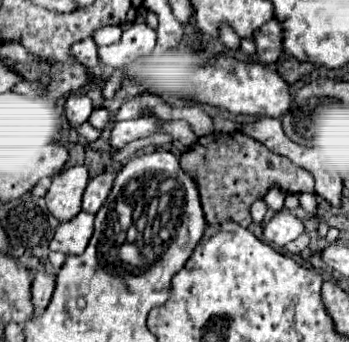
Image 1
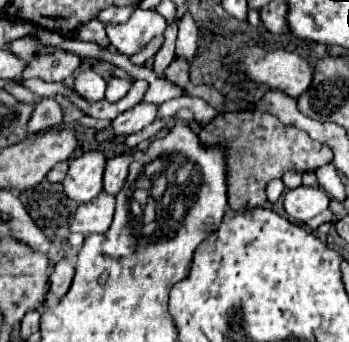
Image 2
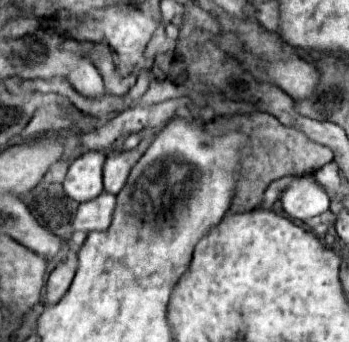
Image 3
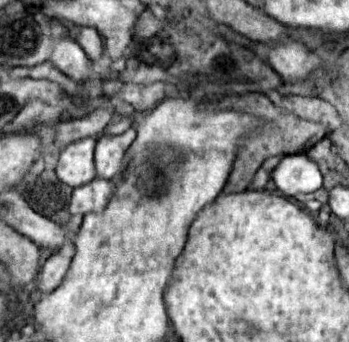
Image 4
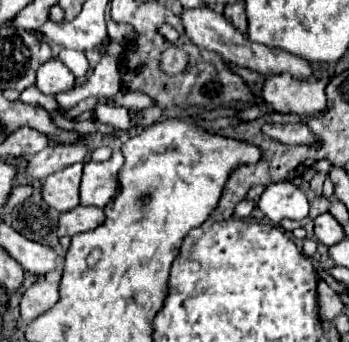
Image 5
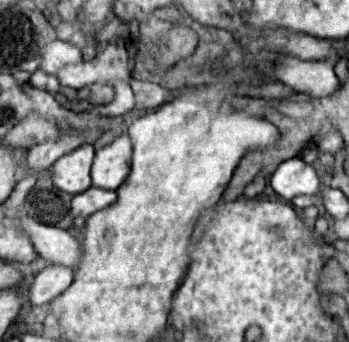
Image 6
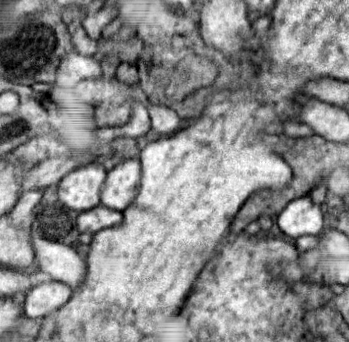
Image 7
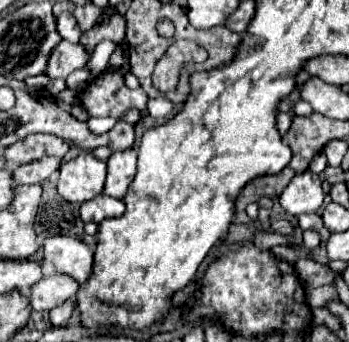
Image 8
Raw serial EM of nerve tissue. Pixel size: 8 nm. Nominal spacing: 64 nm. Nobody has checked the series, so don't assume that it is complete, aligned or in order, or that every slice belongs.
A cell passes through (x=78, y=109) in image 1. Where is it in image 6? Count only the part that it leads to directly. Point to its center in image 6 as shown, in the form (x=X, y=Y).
(x=58, y=55)

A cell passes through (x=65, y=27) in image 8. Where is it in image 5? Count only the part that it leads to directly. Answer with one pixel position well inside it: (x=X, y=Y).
(x=75, y=60)

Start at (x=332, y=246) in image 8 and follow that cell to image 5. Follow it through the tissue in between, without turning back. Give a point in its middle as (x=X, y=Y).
(x=348, y=254)

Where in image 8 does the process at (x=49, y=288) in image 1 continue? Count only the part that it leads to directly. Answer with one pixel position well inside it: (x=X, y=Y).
(x=53, y=291)

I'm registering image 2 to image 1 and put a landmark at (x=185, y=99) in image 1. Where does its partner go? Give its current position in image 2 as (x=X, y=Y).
(x=201, y=78)

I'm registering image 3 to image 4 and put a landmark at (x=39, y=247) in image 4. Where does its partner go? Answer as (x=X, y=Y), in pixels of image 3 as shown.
(x=43, y=260)

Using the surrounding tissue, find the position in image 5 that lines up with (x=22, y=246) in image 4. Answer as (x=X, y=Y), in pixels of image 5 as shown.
(x=8, y=270)

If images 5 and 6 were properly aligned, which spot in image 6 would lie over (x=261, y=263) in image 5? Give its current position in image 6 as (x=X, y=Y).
(x=274, y=240)

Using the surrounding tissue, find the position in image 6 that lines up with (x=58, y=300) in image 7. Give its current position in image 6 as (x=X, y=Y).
(x=62, y=284)

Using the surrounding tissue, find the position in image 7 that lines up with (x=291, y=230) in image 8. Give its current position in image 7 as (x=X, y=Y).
(x=288, y=252)

